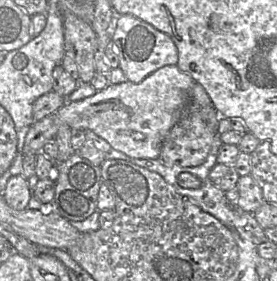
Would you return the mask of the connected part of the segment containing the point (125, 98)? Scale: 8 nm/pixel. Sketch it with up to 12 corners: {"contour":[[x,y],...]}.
{"contour":[[177,64],[108,84],[34,121],[24,154],[62,125],[158,158],[194,79]]}

